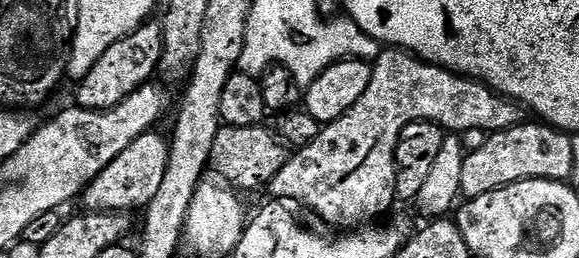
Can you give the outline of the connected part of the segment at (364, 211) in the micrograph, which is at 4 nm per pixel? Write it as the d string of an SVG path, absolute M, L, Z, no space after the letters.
M385 50L382 51L381 57L378 60L372 61L371 67L371 82L367 86L367 90L363 90L363 98L359 98L359 102L355 102L355 106L351 106L351 110L343 117L335 122L324 125L319 134L319 138L315 138L315 142L311 142L306 148L298 148L286 159L283 170L279 170L279 174L275 174L275 178L267 185L267 192L270 192L270 197L273 198L289 198L285 196L298 196L305 204L310 204L327 223L333 228L341 228L337 230L356 230L362 226L368 225L370 222L377 222L381 215L388 210L392 204L395 204L397 191L395 190L395 182L393 181L393 173L395 171L395 153L397 151L397 139L399 134L411 122L416 120L432 120L434 122L446 122L445 120L453 120L452 131L457 134L462 134L467 130L479 130L486 134L491 132L502 132L508 128L513 128L515 125L522 123L523 113L522 105L512 101L508 96L502 96L488 88L486 84L479 80L472 79L467 76L458 76L455 72L449 72L446 68L439 64L429 64L425 60L420 60L418 56L404 50Z

